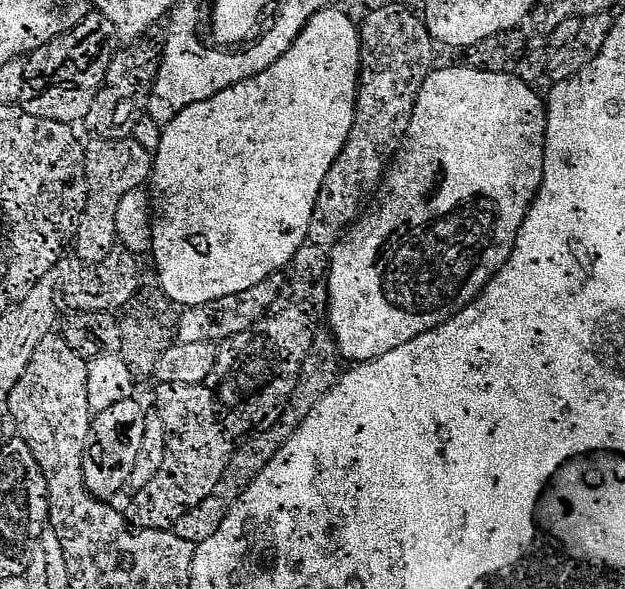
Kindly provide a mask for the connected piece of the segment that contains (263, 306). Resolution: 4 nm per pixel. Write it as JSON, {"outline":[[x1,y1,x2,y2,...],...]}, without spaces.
{"outline":[[275,274,264,278,252,290,244,290,240,294,232,294,228,298,216,298,216,302,204,302,200,306,182,308,176,316,176,340,179,344,208,342,209,344,225,345,225,340,237,341,247,335,263,319,278,296,283,292,284,280]]}

